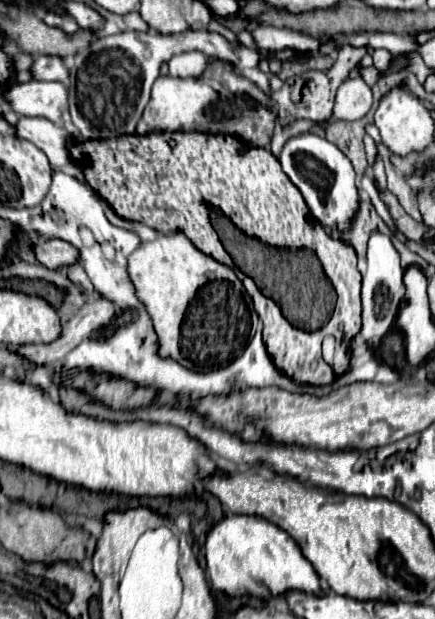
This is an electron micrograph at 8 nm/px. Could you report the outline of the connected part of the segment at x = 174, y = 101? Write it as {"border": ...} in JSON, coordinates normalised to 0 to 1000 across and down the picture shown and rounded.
{"border":[[[487,97],[460,126],[395,126],[368,123],[354,132],[345,168],[336,171],[313,213],[506,213],[543,216],[556,233],[616,239],[634,204],[634,165],[602,149],[579,129],[538,113],[529,100]]]}

